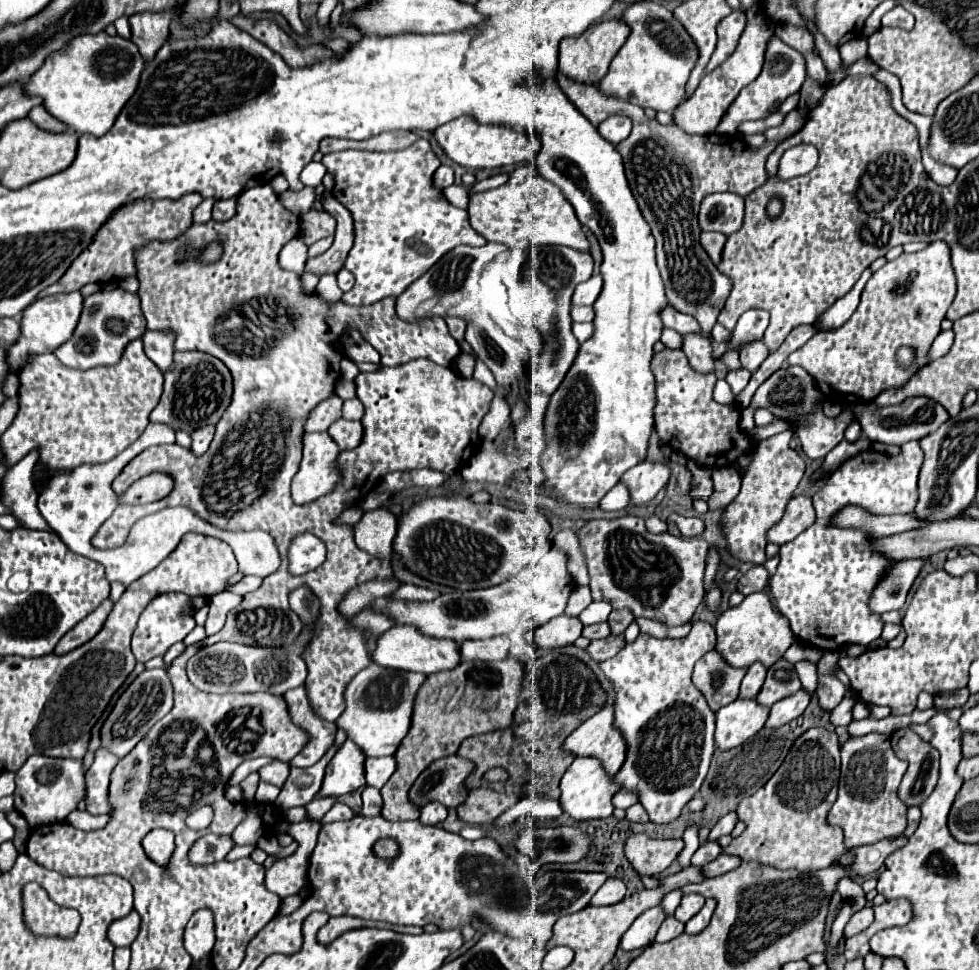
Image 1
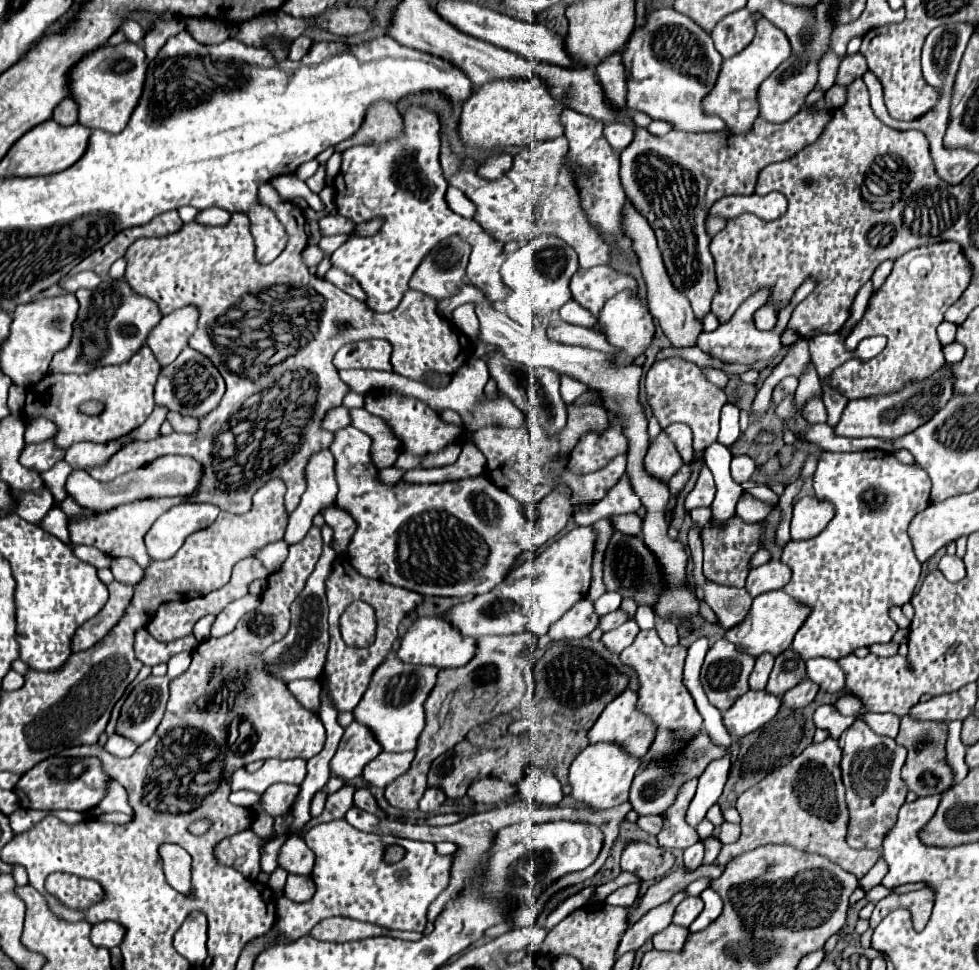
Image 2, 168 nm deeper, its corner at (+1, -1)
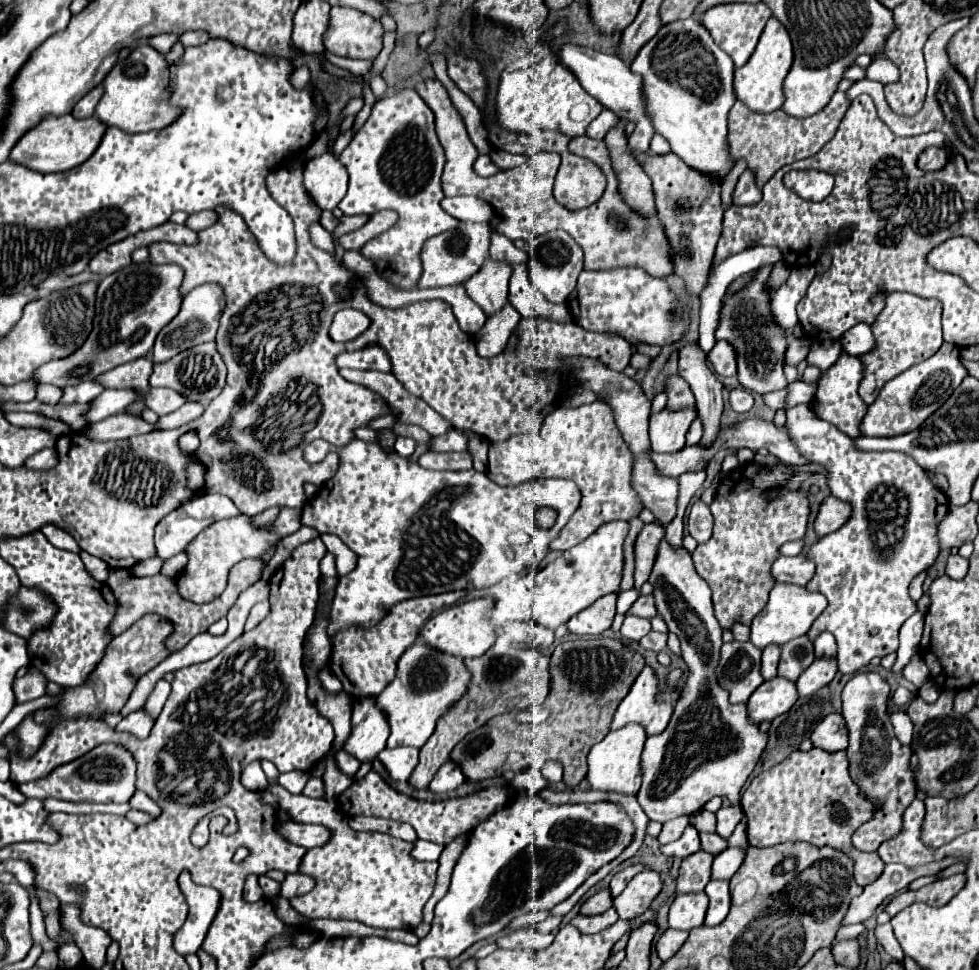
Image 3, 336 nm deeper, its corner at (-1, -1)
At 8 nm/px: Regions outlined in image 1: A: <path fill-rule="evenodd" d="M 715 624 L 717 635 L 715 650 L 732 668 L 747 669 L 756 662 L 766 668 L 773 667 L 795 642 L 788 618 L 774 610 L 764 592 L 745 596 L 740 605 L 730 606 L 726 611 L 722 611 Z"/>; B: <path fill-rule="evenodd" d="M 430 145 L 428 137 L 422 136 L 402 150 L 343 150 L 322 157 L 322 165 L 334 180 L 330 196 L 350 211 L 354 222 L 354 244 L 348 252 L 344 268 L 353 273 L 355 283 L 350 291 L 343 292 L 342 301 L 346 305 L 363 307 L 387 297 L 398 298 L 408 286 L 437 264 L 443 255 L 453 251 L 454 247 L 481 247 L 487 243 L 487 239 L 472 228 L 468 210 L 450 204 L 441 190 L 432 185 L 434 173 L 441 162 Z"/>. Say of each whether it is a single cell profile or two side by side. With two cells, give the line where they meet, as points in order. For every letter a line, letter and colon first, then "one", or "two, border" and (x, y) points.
A: one
B: one

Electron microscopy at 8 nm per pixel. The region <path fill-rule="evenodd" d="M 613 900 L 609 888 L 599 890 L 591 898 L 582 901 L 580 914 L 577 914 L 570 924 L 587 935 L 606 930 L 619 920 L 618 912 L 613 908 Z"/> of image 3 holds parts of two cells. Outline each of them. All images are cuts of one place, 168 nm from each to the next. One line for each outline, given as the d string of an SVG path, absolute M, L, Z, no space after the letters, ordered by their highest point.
M609 888L599 890L596 894L593 894L591 898L582 901L581 914L585 916L594 916L602 914L613 907L613 897Z
M612 907L602 914L594 916L585 916L581 913L577 914L577 916L570 921L570 924L575 926L575 928L583 934L594 935L606 930L607 927L613 926L617 920L619 920L618 912Z

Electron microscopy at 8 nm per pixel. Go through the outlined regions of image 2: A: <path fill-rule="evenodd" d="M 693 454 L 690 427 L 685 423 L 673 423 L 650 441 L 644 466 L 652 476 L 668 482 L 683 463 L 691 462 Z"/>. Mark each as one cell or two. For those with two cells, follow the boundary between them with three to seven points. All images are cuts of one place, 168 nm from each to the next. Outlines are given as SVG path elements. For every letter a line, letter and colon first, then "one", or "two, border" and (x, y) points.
A: two, border (664, 429), (665, 433), (675, 444), (677, 453), (684, 462)

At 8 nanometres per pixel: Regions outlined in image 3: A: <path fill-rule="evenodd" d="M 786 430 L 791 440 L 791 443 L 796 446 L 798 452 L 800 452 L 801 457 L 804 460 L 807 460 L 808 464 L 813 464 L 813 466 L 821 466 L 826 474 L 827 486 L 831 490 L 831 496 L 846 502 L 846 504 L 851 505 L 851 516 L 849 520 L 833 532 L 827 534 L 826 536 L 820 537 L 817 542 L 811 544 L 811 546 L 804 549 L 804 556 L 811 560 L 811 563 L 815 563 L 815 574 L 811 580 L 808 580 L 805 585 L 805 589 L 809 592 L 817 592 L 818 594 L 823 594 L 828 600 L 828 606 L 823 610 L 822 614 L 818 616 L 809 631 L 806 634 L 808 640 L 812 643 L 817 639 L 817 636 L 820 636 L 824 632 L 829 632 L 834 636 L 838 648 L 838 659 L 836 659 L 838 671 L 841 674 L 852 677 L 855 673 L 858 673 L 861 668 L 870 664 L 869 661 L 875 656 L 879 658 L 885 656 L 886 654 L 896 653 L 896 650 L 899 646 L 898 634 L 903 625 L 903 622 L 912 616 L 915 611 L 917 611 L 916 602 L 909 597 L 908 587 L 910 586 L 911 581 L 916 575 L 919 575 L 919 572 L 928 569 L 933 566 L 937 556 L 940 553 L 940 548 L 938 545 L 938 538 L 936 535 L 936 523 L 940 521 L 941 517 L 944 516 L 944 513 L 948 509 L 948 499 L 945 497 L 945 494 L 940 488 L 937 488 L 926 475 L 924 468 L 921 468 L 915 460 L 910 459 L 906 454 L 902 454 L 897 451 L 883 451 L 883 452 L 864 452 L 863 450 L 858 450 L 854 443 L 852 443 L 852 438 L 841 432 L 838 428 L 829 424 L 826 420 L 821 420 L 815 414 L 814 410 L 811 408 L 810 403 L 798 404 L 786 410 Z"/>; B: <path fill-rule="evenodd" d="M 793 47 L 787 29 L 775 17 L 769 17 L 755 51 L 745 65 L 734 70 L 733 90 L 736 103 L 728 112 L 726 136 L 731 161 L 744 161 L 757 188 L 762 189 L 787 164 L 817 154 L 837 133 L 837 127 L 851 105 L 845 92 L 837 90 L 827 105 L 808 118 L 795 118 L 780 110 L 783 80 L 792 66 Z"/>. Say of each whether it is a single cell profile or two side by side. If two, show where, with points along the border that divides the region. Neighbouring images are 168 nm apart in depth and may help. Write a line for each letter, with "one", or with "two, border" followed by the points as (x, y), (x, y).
A: one
B: two, border (736, 101), (742, 102), (757, 113), (779, 109)

